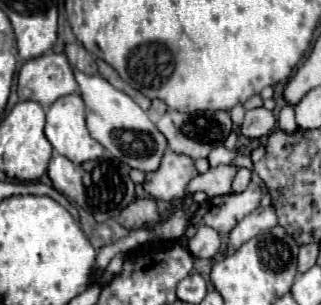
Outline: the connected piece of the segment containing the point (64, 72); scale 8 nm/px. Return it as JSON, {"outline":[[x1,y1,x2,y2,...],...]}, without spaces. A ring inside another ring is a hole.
{"outline":[[46,53,30,59,18,73,20,99,38,101,44,107,50,107,56,99,76,91,78,83,64,53]]}

